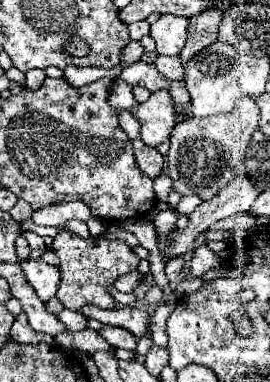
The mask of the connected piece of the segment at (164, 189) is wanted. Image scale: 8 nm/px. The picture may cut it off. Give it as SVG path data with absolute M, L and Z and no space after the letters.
M159 175L157 179L153 179L153 189L155 189L155 195L157 195L159 201L167 201L169 193L173 191L171 179L167 175Z

